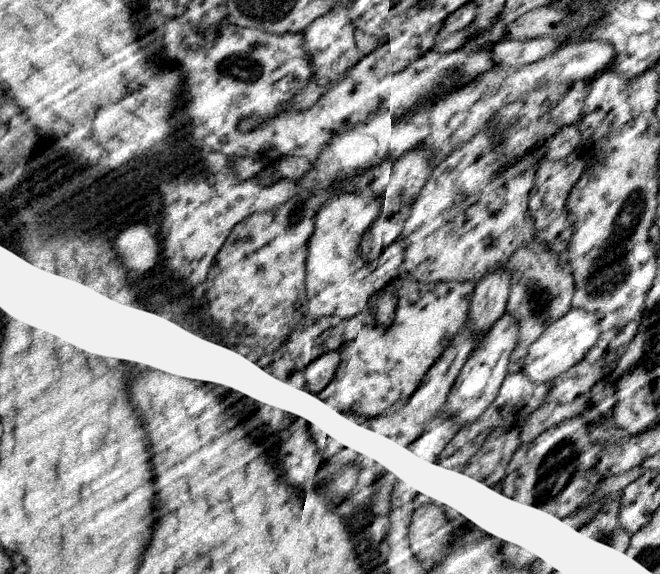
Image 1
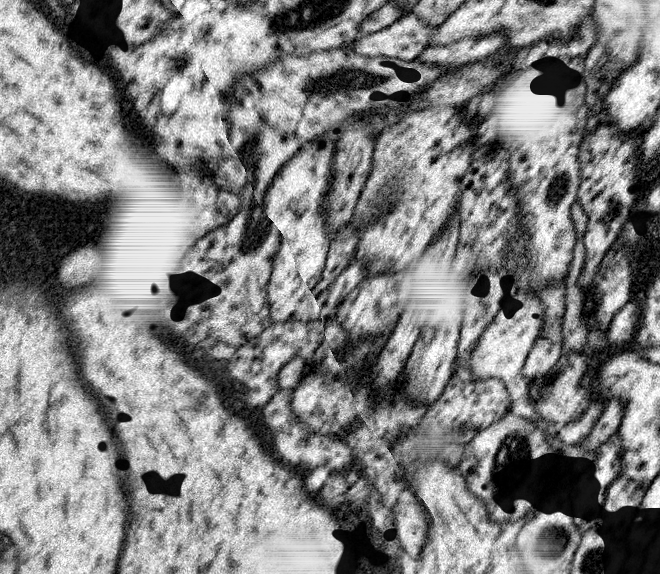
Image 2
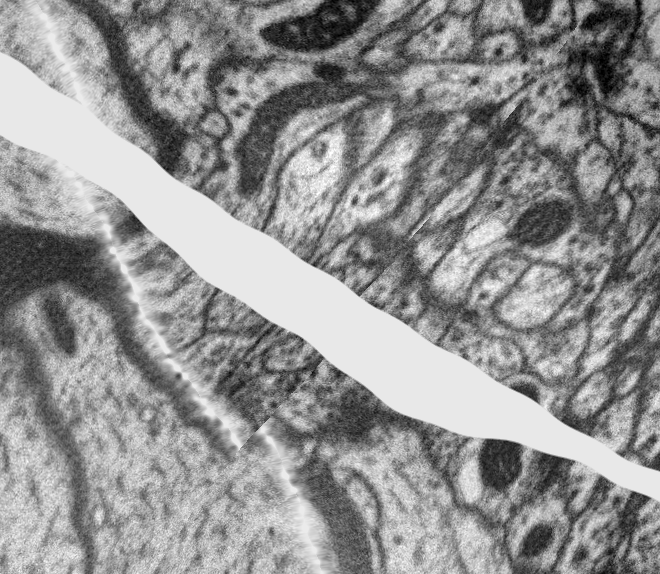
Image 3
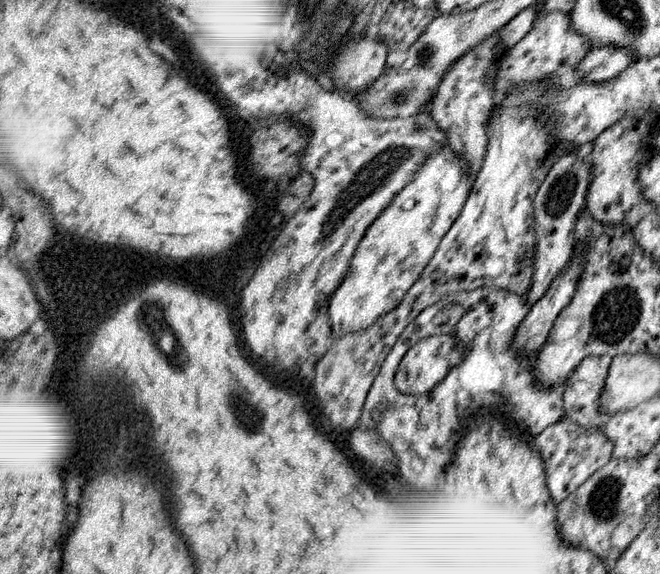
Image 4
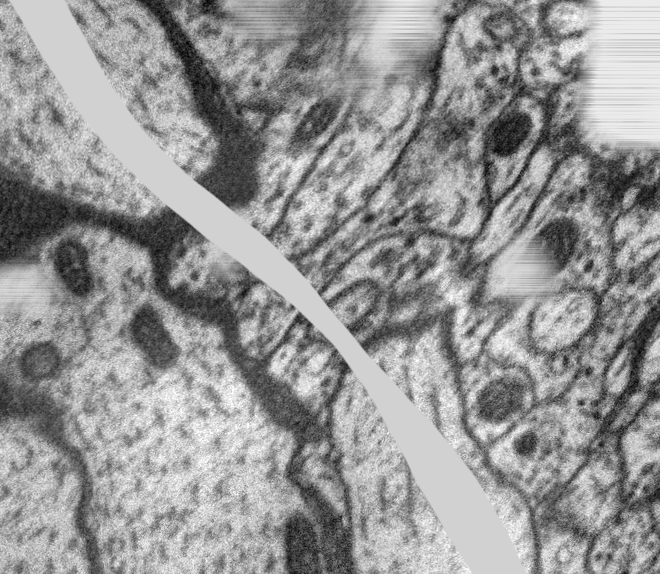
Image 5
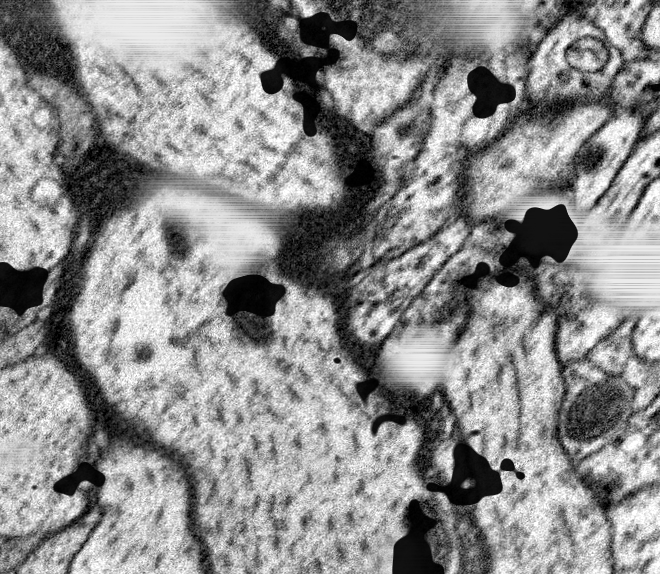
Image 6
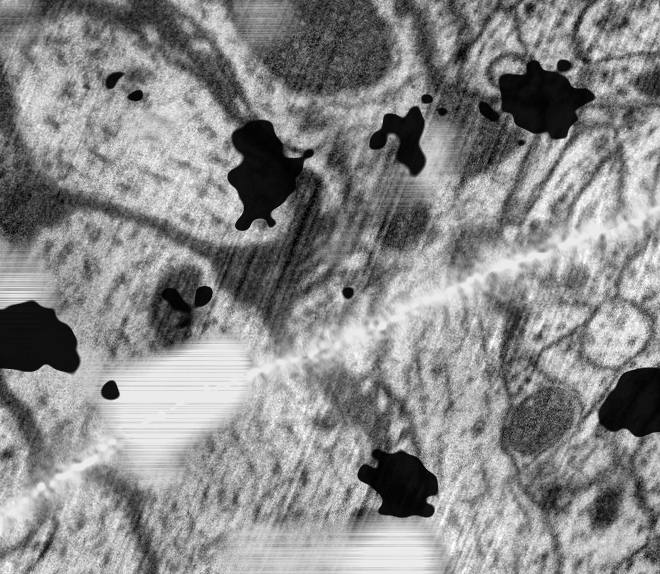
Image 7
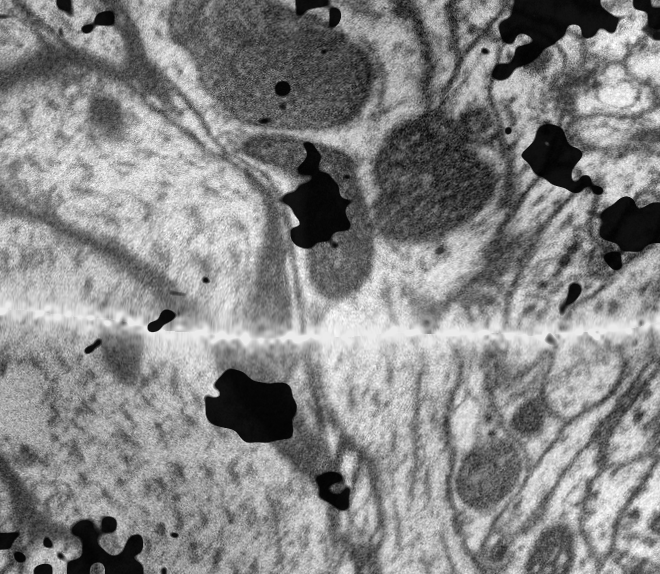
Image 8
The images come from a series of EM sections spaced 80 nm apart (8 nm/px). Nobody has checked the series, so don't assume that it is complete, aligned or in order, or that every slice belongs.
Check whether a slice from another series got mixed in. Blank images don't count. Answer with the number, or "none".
none

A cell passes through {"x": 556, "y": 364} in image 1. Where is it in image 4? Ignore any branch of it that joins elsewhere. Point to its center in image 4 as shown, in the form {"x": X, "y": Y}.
{"x": 633, "y": 379}

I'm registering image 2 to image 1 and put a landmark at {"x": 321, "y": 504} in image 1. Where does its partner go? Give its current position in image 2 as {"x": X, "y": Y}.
{"x": 304, "y": 515}

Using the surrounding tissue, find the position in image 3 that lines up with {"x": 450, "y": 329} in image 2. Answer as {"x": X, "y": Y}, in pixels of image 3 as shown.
{"x": 459, "y": 283}

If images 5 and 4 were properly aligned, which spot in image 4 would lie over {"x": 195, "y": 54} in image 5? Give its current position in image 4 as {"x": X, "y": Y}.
{"x": 250, "y": 124}

